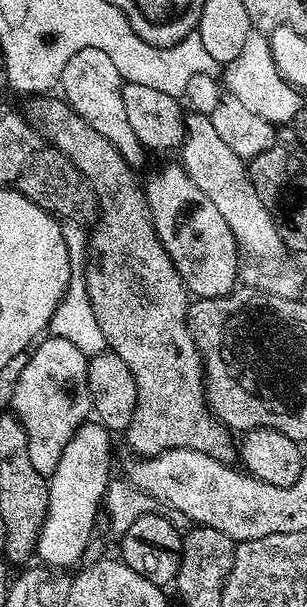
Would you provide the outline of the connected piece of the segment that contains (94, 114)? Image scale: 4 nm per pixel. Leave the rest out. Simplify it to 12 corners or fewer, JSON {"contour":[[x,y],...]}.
{"contour":[[100,48],[64,64],[70,107],[138,168],[148,150],[128,124],[124,79]]}

